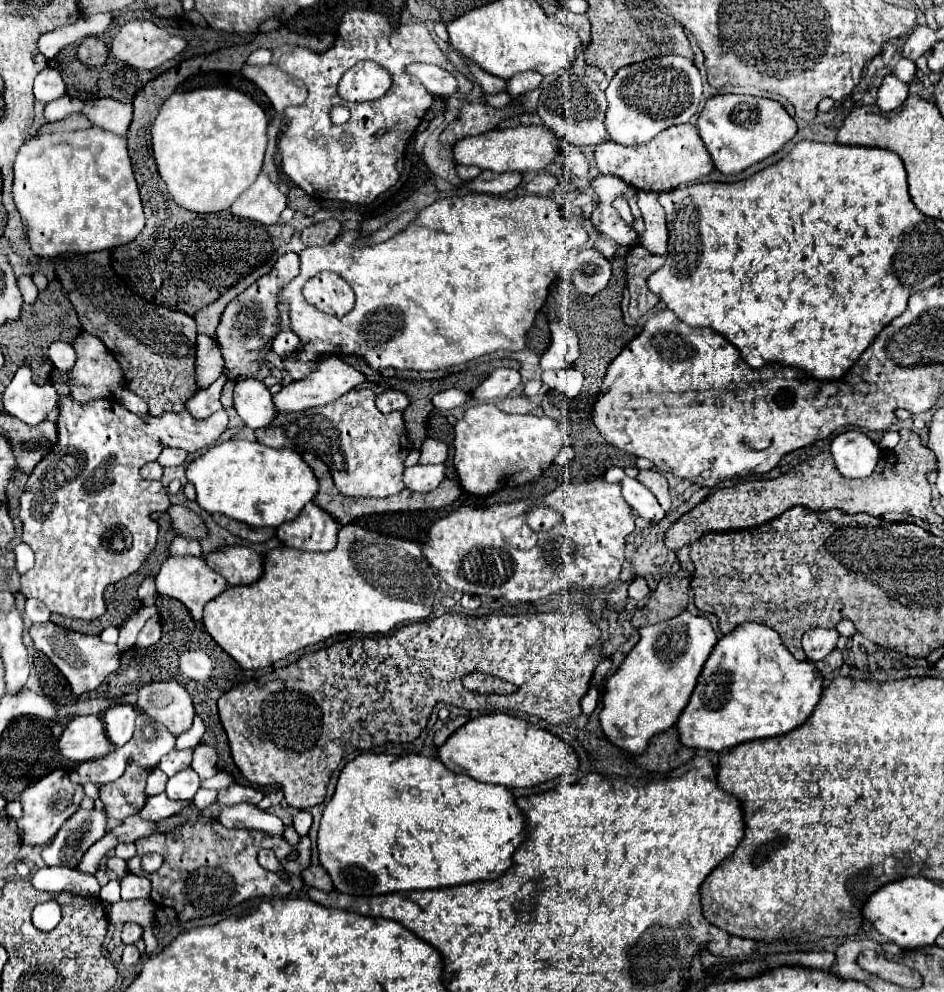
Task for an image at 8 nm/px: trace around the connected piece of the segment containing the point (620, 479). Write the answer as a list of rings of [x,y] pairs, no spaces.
[[[611,466],[605,476],[603,476],[607,482],[615,482],[621,486],[621,492],[623,492],[623,498],[625,502],[645,520],[649,522],[659,522],[663,516],[665,516],[665,510],[659,506],[655,494],[645,488],[637,478],[629,478],[623,468],[619,466]]]

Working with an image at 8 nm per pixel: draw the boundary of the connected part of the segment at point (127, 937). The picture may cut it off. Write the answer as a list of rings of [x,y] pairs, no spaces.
[[[125,924],[121,940],[123,940],[123,944],[135,944],[141,938],[141,934],[143,934],[141,926],[137,926],[137,924]]]

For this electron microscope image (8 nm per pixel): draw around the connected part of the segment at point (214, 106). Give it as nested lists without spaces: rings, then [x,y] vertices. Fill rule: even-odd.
[[[211,86],[202,87],[194,90],[177,90],[169,98],[167,102],[161,106],[157,118],[153,120],[151,124],[151,150],[153,150],[153,158],[155,158],[155,164],[157,164],[157,172],[161,176],[161,180],[165,182],[167,190],[171,192],[173,200],[198,214],[215,214],[221,212],[221,210],[229,210],[229,206],[239,198],[239,194],[243,194],[257,178],[257,174],[261,172],[261,166],[263,166],[263,156],[265,156],[265,148],[267,148],[267,116],[265,112],[261,110],[261,106],[257,104],[253,98],[245,92],[239,91],[230,86]]]

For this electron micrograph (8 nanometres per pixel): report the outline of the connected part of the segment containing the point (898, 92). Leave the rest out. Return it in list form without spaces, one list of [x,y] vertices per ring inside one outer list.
[[[887,74],[881,88],[879,88],[879,94],[877,94],[877,108],[885,114],[897,110],[905,98],[909,96],[909,84],[901,82],[899,78],[895,78],[893,74]]]

